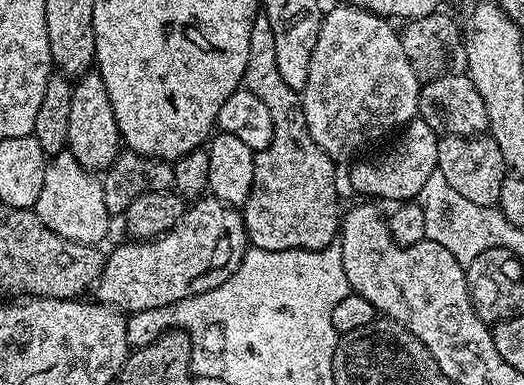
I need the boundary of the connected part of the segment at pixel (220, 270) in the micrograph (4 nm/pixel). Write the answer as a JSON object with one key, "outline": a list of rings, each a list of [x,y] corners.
{"outline":[[[205,195],[198,201],[193,201],[185,208],[183,215],[181,215],[176,225],[166,233],[161,234],[155,240],[129,240],[129,245],[120,245],[111,254],[110,252],[105,256],[104,266],[100,272],[100,278],[97,279],[94,286],[94,294],[96,293],[95,300],[102,305],[111,305],[113,309],[123,311],[125,314],[131,315],[133,313],[141,313],[147,309],[161,309],[167,305],[173,305],[178,303],[182,299],[187,297],[193,297],[199,293],[205,293],[210,291],[214,287],[218,287],[222,283],[226,283],[226,279],[230,279],[234,275],[234,271],[242,263],[244,254],[249,248],[250,242],[248,239],[248,233],[244,230],[244,218],[239,208],[223,205],[217,197],[211,195]]]}

